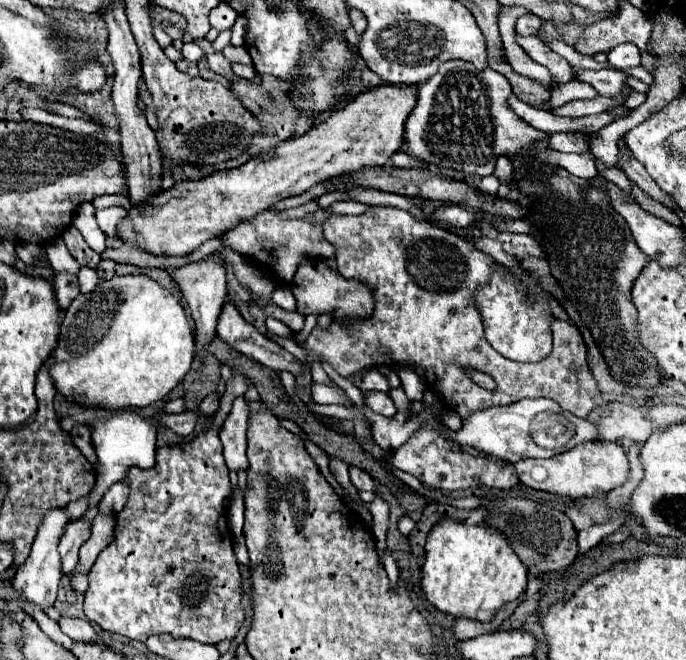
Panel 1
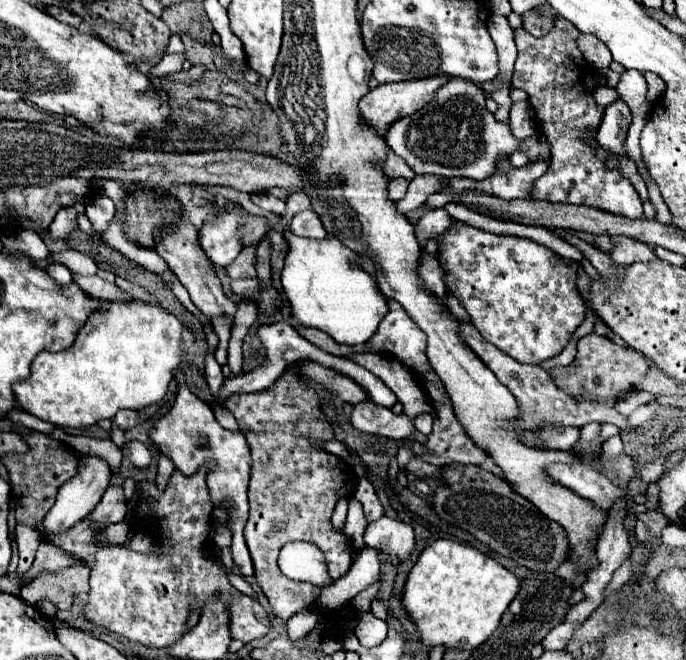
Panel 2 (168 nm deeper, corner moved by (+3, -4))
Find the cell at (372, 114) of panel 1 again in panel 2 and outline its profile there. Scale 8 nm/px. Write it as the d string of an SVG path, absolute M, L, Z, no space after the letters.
M428 77L428 79L418 79L418 81L402 81L402 83L388 83L388 85L378 85L374 89L368 91L368 95L364 95L360 99L360 115L362 121L366 125L370 125L374 131L378 131L380 137L384 137L390 129L390 125L406 115L416 113L418 109L422 109L430 99L432 99L432 91L436 91L436 87L444 85L444 81L448 81L448 77Z

